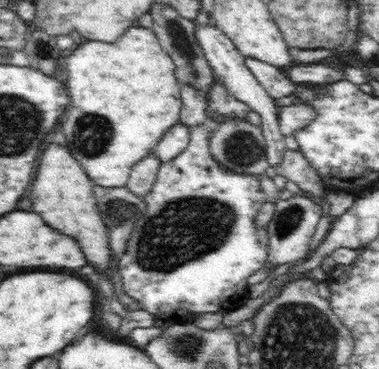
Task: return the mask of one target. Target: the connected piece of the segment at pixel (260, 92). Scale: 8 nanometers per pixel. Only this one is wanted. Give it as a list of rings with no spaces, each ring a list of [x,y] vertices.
[[[196,23],[196,32],[194,32],[196,41],[200,44],[202,55],[222,82],[226,84],[228,92],[232,97],[248,104],[252,111],[256,111],[261,117],[261,130],[265,137],[265,157],[270,163],[270,172],[274,167],[282,163],[286,153],[286,137],[282,135],[279,128],[278,113],[279,108],[276,100],[257,82],[257,79],[250,73],[250,70],[244,65],[243,55],[232,43],[232,40],[224,35],[215,24]]]

